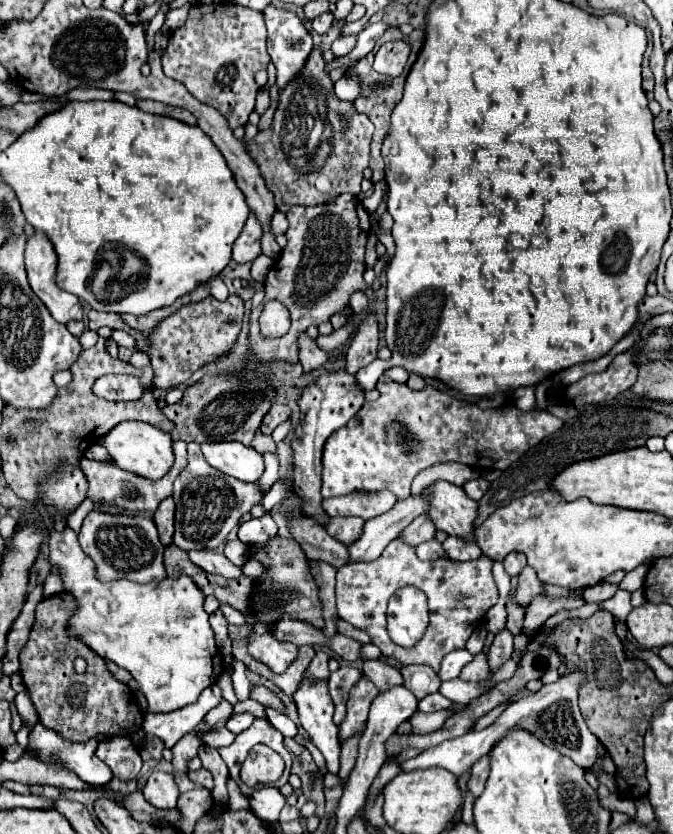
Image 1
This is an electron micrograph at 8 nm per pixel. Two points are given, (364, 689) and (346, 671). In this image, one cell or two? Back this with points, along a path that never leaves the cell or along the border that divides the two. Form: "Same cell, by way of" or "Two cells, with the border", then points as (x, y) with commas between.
Two cells, with the border (338, 725), (345, 719), (349, 692), (359, 681), (362, 673)

